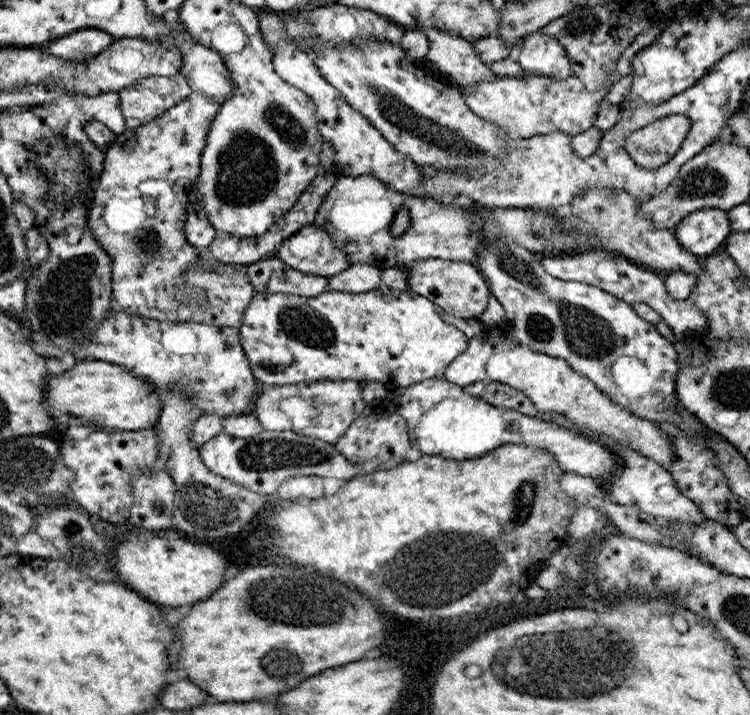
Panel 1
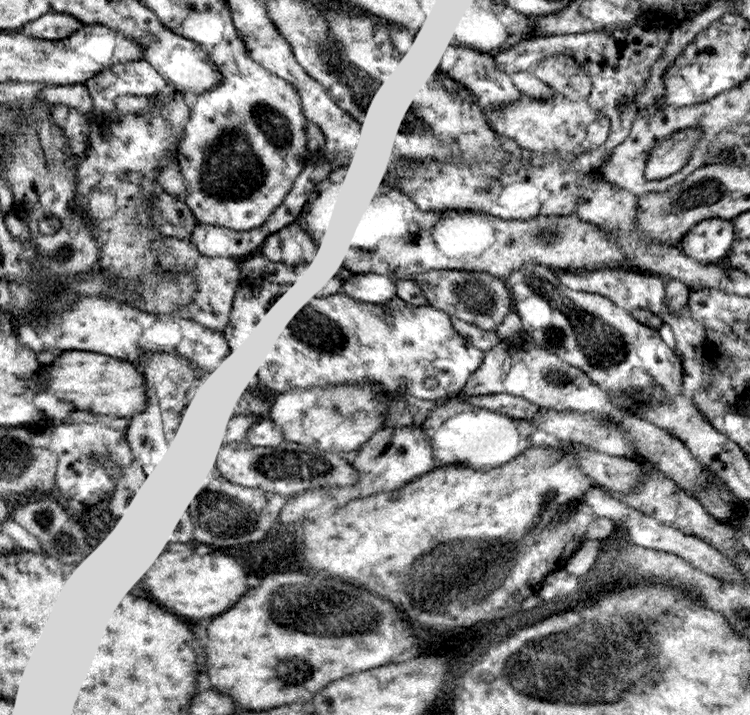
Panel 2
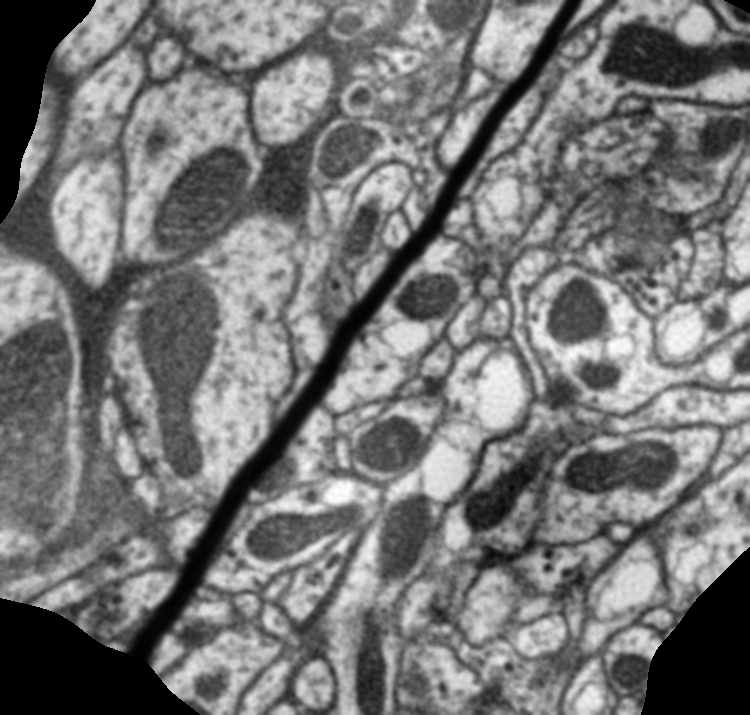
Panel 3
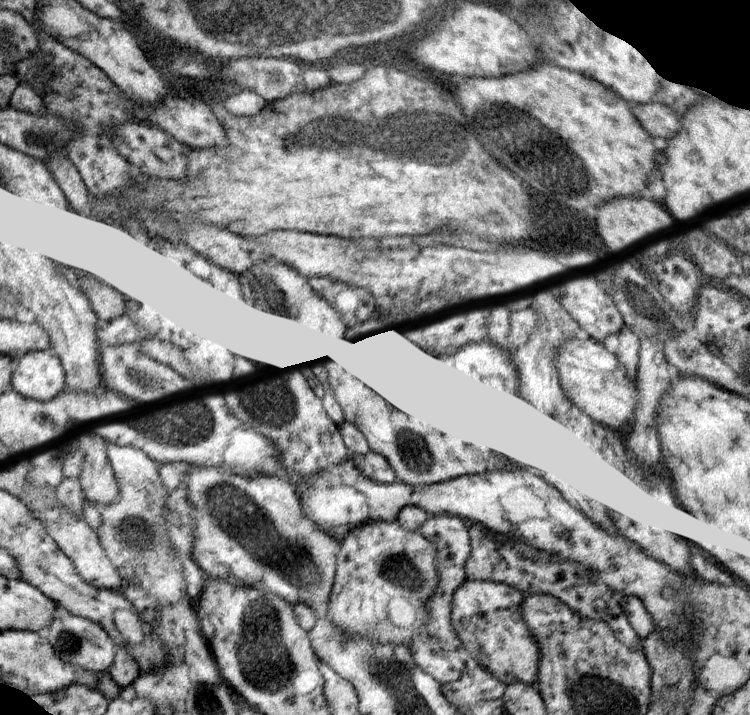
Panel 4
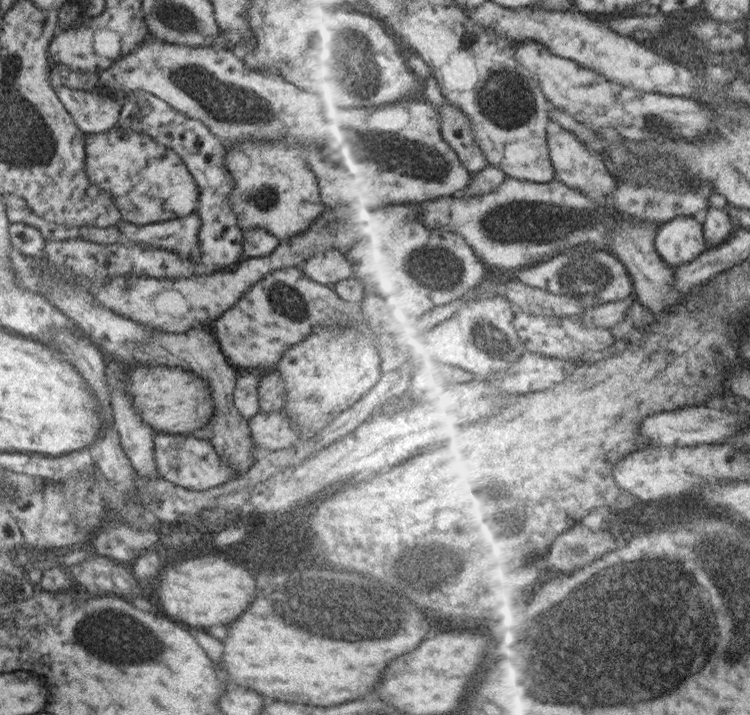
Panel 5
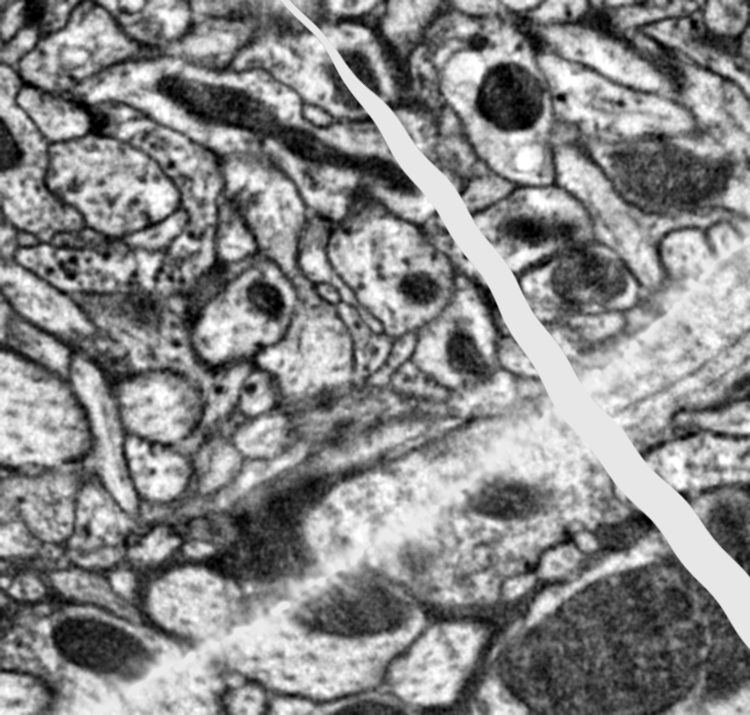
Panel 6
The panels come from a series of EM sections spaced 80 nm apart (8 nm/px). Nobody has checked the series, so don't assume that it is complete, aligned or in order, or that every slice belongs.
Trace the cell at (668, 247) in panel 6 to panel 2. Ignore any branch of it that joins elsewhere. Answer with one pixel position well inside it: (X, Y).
(710, 241)

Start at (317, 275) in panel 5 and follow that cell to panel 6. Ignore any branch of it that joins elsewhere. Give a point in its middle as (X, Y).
(313, 261)

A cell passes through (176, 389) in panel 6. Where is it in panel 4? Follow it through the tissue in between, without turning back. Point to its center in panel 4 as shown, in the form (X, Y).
(593, 378)

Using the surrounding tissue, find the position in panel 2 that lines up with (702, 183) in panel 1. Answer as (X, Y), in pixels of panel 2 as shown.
(715, 191)

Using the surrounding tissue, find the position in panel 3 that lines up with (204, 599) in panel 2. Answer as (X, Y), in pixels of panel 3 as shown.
(275, 93)

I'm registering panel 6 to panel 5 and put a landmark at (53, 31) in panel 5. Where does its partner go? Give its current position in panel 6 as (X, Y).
(19, 47)

